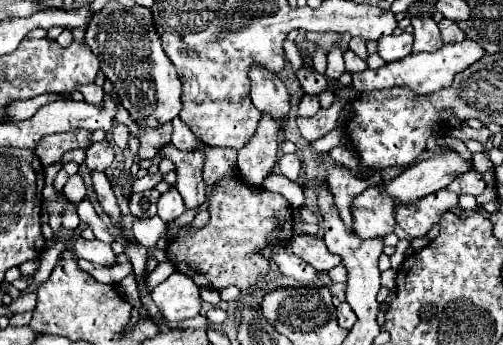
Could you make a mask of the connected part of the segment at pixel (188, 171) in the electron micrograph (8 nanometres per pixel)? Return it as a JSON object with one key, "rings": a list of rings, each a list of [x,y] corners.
{"rings":[[[166,144],[158,152],[160,158],[168,158],[176,166],[176,190],[184,198],[186,208],[198,208],[206,200],[202,166],[204,166],[204,150],[202,146],[196,150],[178,150],[172,144]]]}

